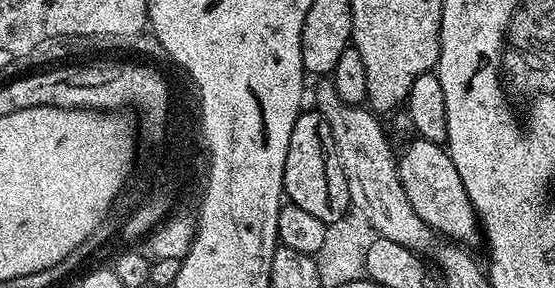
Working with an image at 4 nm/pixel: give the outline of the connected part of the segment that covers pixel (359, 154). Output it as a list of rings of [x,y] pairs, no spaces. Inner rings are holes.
[[[323,78],[315,88],[314,111],[329,122],[333,130],[333,142],[337,146],[337,158],[341,158],[341,170],[345,170],[345,182],[349,186],[351,208],[364,217],[376,237],[384,236],[389,242],[397,242],[409,250],[426,254],[437,241],[436,233],[409,206],[405,186],[401,186],[397,152],[388,133],[379,125],[380,117],[367,110],[364,116],[355,116],[356,105],[347,104],[337,94],[334,83]]]

